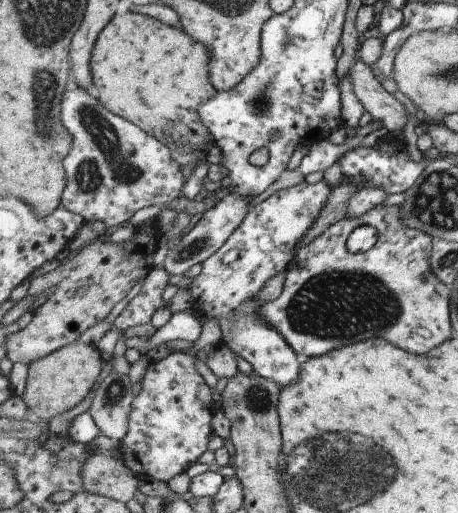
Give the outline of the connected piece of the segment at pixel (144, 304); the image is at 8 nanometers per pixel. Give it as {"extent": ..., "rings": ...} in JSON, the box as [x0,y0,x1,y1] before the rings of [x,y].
{"extent":[113,268,170,332],"rings":[[[165,268],[153,269],[143,282],[139,293],[117,315],[113,324],[125,332],[130,327],[150,323],[151,312],[167,305],[162,297],[164,291],[168,289],[168,277],[170,274]]]}

